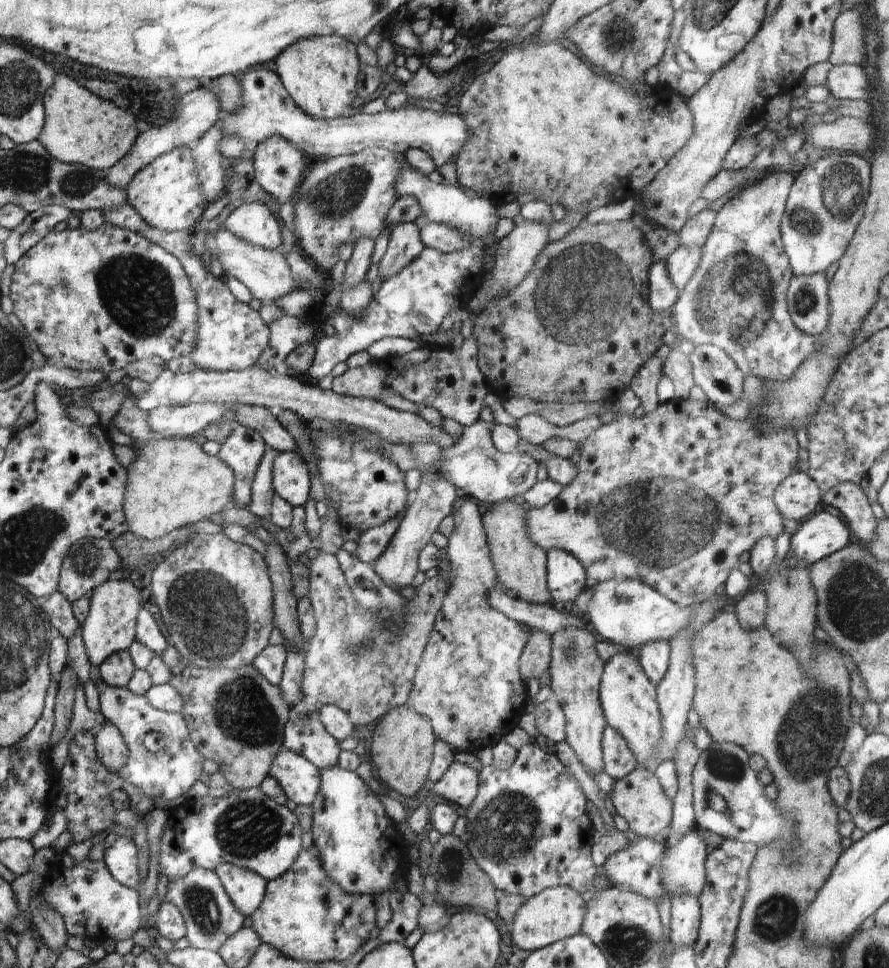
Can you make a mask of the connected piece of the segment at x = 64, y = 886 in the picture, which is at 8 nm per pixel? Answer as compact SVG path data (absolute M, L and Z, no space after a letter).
M86 857L82 862L74 862L70 869L64 868L60 858L50 863L46 884L36 899L50 903L62 916L67 934L97 940L132 939L132 934L140 928L140 906L138 893L119 883L104 861L93 861Z

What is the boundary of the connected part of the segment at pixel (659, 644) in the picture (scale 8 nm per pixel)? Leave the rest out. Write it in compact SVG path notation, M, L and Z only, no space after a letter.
M658 639L642 645L636 653L644 672L655 686L665 677L670 651L669 641Z

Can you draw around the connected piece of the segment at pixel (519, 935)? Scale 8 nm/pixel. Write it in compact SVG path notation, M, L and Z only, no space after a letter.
M569 886L545 888L531 896L516 912L512 922L511 938L514 944L524 952L544 948L553 942L580 933L586 911L586 896L576 892L573 888Z

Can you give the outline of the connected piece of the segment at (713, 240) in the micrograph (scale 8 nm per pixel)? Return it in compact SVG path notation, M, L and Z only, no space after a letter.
M786 170L764 171L758 184L742 188L716 212L712 230L701 248L700 264L672 306L677 341L686 339L695 347L713 343L735 360L745 376L752 374L770 382L789 379L804 359L823 347L826 338L826 332L816 336L798 329L787 307L786 293L794 274L784 252L781 222L795 177Z

